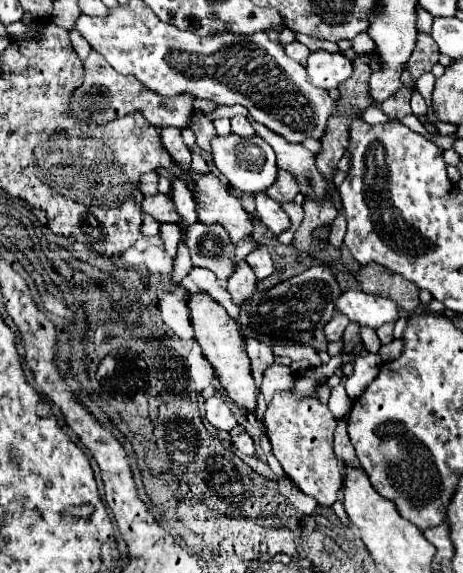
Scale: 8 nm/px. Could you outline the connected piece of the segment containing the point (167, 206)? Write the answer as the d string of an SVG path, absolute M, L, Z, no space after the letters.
M156 194L156 196L142 198L140 210L142 210L142 214L152 216L158 224L176 224L176 222L180 222L176 218L172 200L166 194Z

